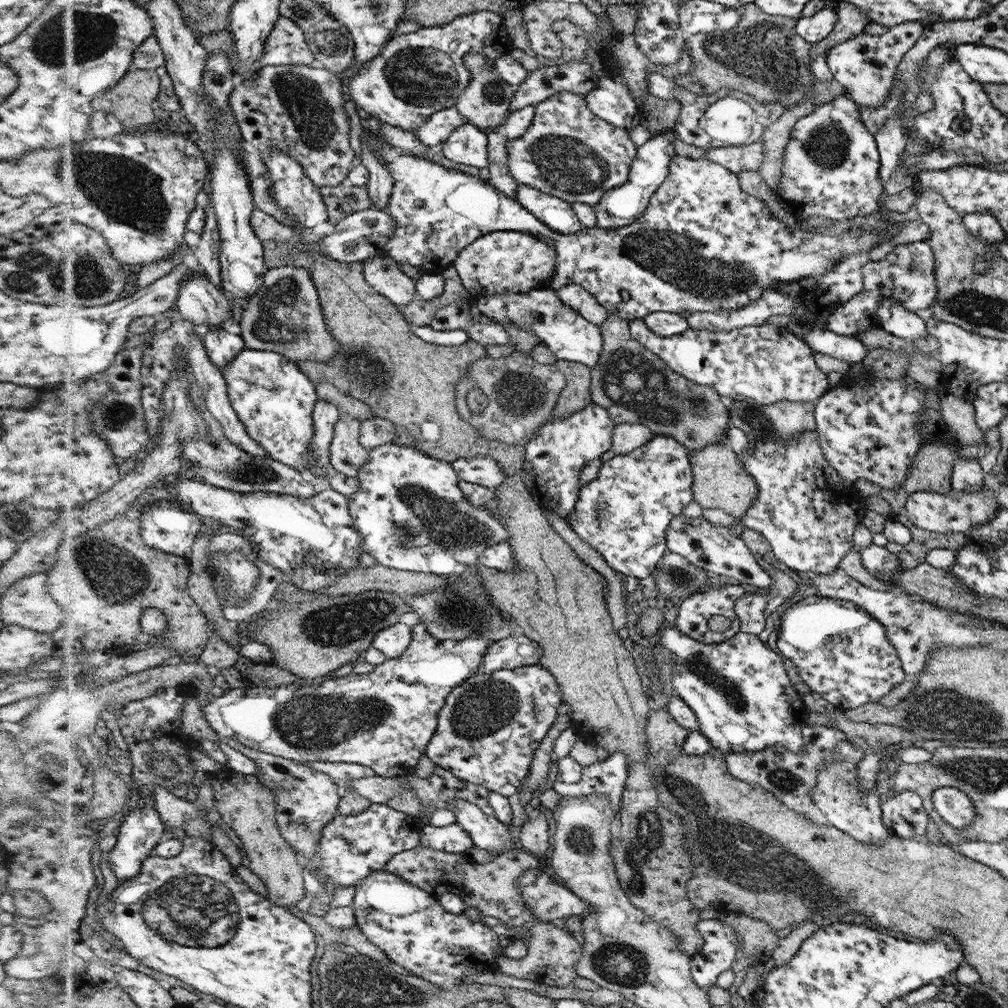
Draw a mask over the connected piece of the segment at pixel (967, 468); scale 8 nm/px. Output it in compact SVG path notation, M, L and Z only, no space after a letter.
M957 457L951 474L953 492L974 492L984 486L984 471L978 458Z

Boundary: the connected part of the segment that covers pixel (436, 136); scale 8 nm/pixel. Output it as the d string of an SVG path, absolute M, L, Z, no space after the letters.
M445 108L436 111L428 120L423 121L420 127L412 133L416 140L420 140L426 147L431 148L443 145L457 127L470 122L457 108Z

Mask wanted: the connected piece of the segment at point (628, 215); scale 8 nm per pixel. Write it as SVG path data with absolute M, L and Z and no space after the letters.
M675 132L658 133L638 148L638 155L631 165L630 178L627 183L616 187L614 191L606 192L599 204L594 206L597 219L596 227L608 230L627 227L643 216L651 203L652 196L670 175L671 161L676 156L674 152L674 139L676 138Z

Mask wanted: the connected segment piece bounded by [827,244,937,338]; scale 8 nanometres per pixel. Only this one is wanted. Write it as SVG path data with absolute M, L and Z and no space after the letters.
M910 244L896 247L895 252L888 253L880 261L870 261L863 269L866 290L848 300L828 320L827 328L839 335L860 338L866 332L880 328L881 320L877 316L877 308L884 297L890 297L901 302L907 309L916 314L926 315L929 304L936 296L936 262L933 252L925 244Z

